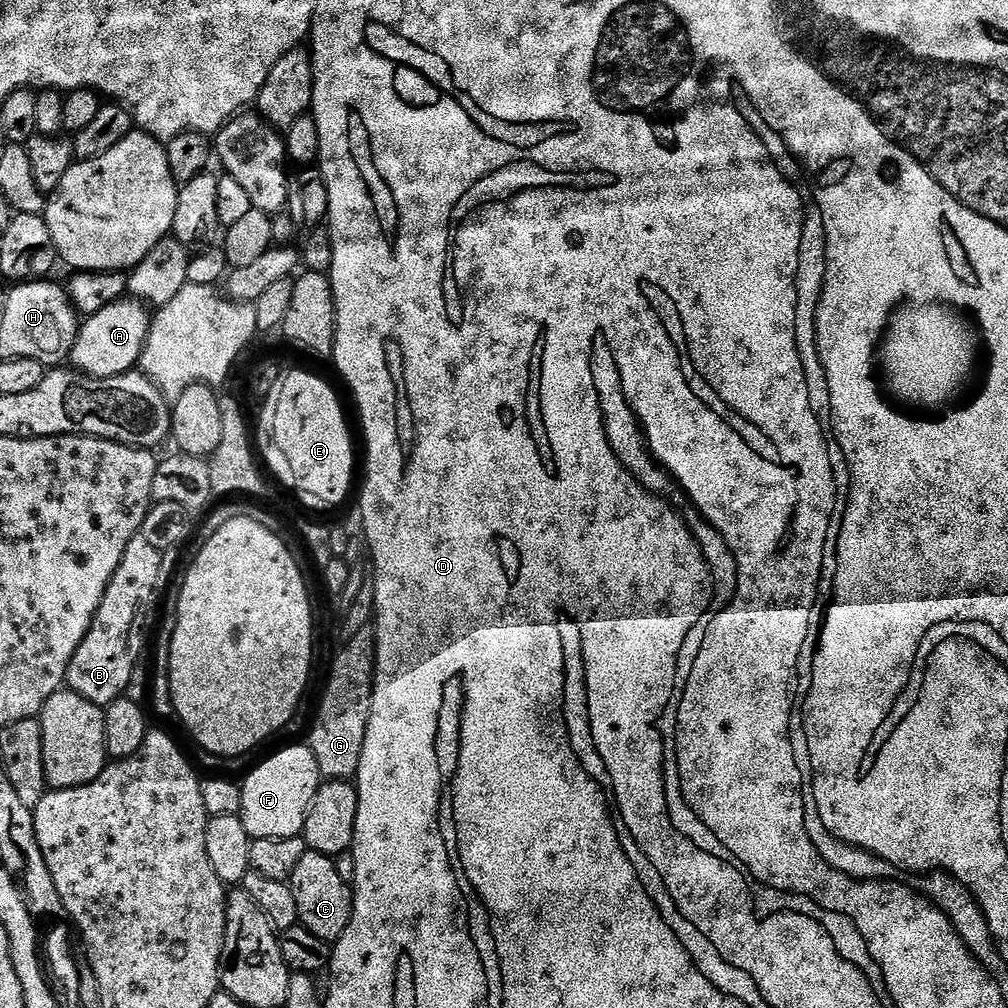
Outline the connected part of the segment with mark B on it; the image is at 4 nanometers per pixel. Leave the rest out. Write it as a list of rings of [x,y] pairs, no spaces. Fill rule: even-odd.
[[[143,534],[135,536],[126,546],[126,554],[122,554],[122,562],[114,578],[110,578],[110,586],[98,606],[86,638],[82,638],[82,646],[78,646],[74,658],[68,663],[66,684],[71,691],[101,706],[110,705],[127,693],[124,691],[132,684],[132,675],[144,652],[148,627],[156,612],[156,591],[164,576],[164,560],[165,553],[154,550]]]

